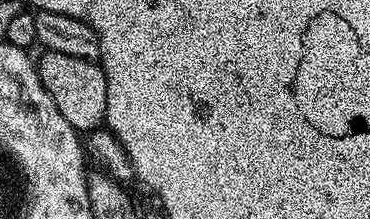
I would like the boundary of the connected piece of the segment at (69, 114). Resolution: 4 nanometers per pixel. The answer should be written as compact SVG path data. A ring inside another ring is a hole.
M45 50L42 55L38 59L40 80L46 93L50 93L54 105L58 105L58 113L70 121L77 133L103 128L106 117L106 77L99 62L49 50Z

